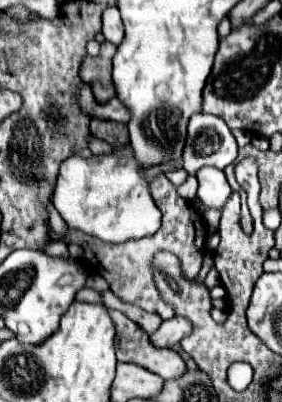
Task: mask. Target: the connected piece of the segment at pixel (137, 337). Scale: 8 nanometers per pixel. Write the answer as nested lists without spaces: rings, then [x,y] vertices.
[[[110,311],[112,319],[116,323],[116,357],[118,361],[136,363],[162,379],[180,377],[184,373],[186,363],[182,357],[170,349],[170,347],[156,347],[148,339],[148,333],[144,333],[134,321],[128,321],[128,317],[120,311]]]

